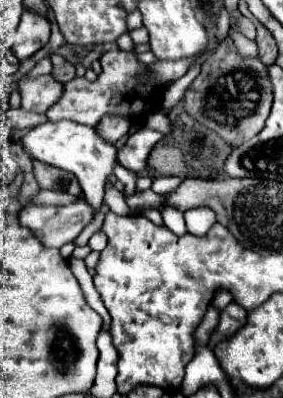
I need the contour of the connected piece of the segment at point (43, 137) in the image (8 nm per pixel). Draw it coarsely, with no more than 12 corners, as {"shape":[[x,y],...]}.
{"shape":[[76,121],[42,123],[32,159],[70,171],[98,215],[116,145]]}

